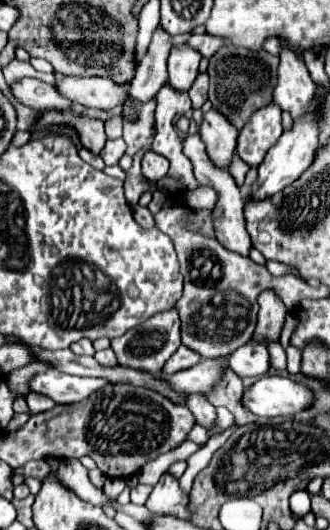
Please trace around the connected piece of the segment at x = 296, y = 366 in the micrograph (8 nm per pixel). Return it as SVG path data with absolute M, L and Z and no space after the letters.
M289 345L287 347L287 371L299 373L299 369L301 369L301 349Z

